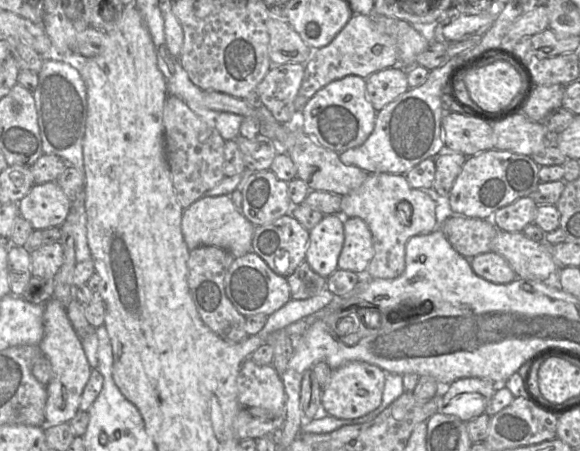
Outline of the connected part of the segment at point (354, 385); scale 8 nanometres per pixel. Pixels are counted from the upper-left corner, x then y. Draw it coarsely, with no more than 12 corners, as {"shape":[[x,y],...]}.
{"shape":[[364,361],[333,369],[322,412],[354,419],[382,401],[383,369]]}

